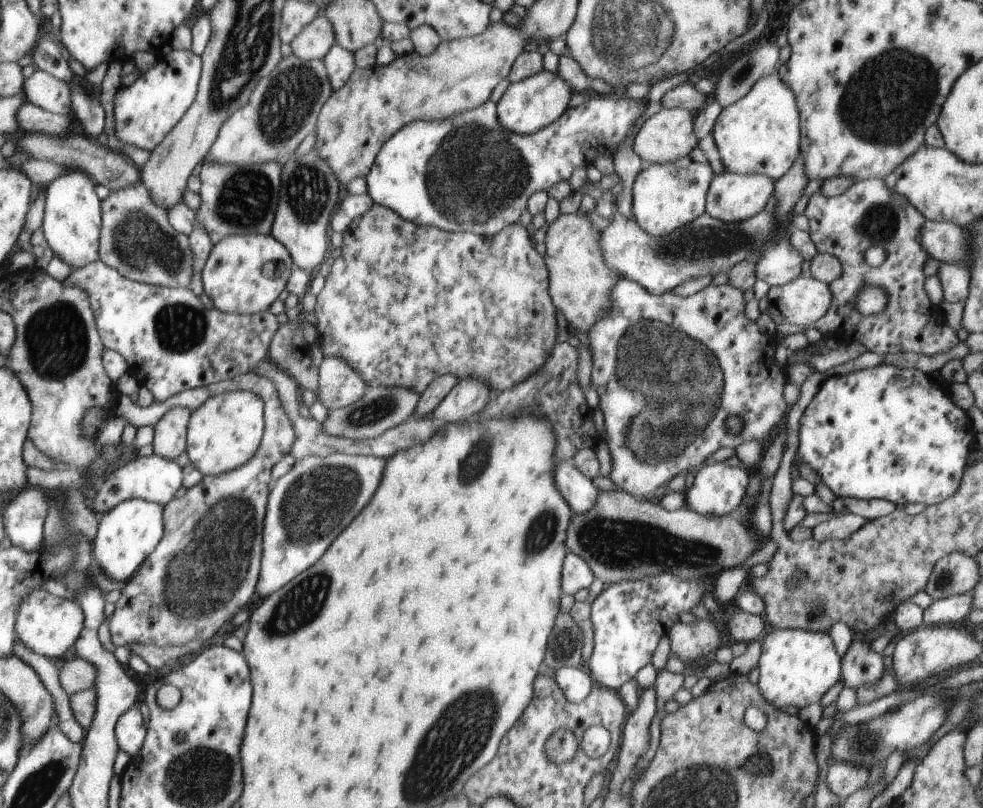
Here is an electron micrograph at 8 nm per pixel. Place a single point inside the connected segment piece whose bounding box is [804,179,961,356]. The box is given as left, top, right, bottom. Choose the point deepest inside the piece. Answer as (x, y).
(846, 225)

